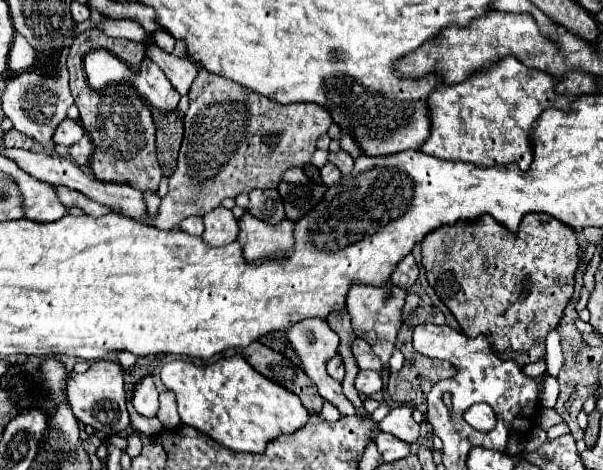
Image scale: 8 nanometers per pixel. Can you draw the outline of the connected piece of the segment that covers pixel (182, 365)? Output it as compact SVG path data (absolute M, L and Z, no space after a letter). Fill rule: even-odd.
M236 355L236 359L220 359L206 367L190 361L170 361L162 367L160 377L162 383L176 393L182 423L232 451L264 453L272 439L302 429L310 419L306 407L294 393L262 377L242 355Z

